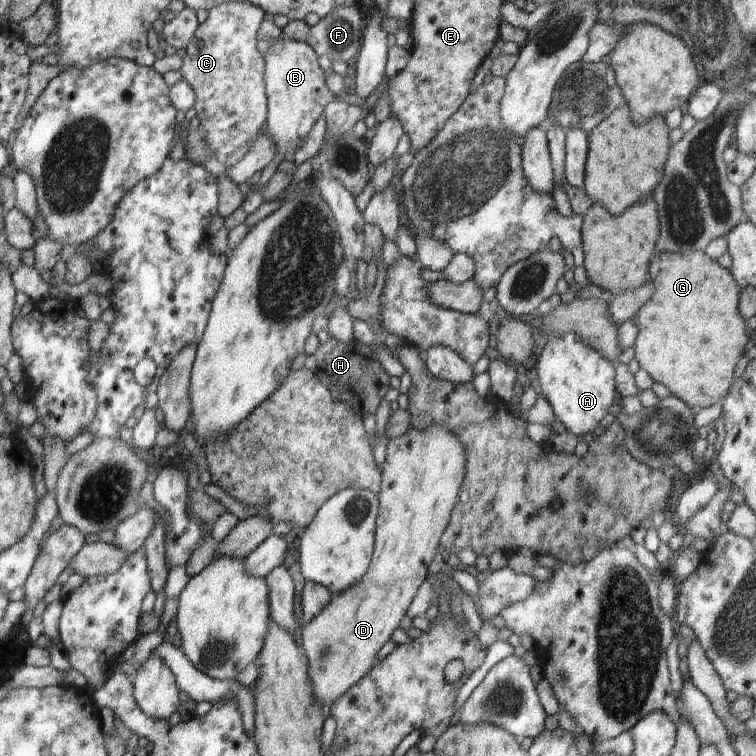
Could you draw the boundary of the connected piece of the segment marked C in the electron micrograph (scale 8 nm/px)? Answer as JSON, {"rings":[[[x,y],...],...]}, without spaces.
{"rings":[[[228,2],[209,10],[208,18],[198,25],[185,48],[180,74],[195,92],[196,118],[204,130],[206,148],[222,162],[240,146],[260,135],[267,120],[263,53],[258,51],[258,28],[264,10],[248,2]]]}

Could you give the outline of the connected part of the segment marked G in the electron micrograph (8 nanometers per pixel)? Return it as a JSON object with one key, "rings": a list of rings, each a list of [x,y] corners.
{"rings":[[[703,251],[689,252],[684,254],[672,254],[671,252],[662,252],[651,261],[648,267],[650,281],[654,284],[654,296],[646,301],[633,316],[636,326],[638,326],[638,336],[634,343],[635,358],[639,362],[641,369],[644,369],[655,382],[666,386],[670,390],[671,395],[674,395],[680,400],[683,400],[693,411],[699,412],[701,408],[713,408],[718,411],[718,404],[722,403],[726,398],[732,383],[734,382],[734,370],[740,357],[745,352],[746,344],[748,344],[748,328],[746,327],[746,320],[739,312],[739,294],[741,289],[734,280],[730,271],[723,268],[717,260],[708,258]]]}

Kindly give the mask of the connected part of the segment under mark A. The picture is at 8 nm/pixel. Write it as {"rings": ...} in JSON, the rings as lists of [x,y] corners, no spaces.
{"rings":[[[568,332],[545,342],[538,353],[535,368],[541,393],[552,407],[557,420],[566,426],[567,432],[579,439],[584,434],[594,433],[616,398],[615,364],[578,340],[574,332]]]}

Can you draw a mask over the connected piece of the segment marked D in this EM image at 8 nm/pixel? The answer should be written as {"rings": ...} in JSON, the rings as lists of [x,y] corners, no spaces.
{"rings":[[[430,424],[426,428],[414,429],[409,428],[403,435],[399,437],[393,437],[389,439],[386,449],[385,461],[381,467],[381,480],[380,490],[378,490],[378,502],[380,508],[378,510],[378,520],[376,520],[376,532],[375,534],[375,547],[368,568],[368,572],[363,576],[362,580],[359,580],[354,586],[347,588],[341,593],[337,593],[331,597],[330,604],[326,605],[326,608],[312,620],[305,624],[302,628],[302,646],[304,646],[305,655],[308,658],[308,676],[310,676],[310,682],[312,682],[312,688],[314,688],[314,700],[320,708],[326,709],[326,704],[334,704],[334,700],[338,700],[342,694],[348,692],[349,688],[352,688],[358,680],[362,678],[372,668],[375,659],[377,658],[378,650],[391,640],[390,637],[394,634],[394,630],[400,626],[402,618],[406,616],[406,610],[414,598],[414,594],[418,592],[420,584],[426,581],[426,576],[429,574],[428,564],[433,562],[436,558],[438,546],[441,544],[441,536],[444,529],[450,524],[450,517],[456,501],[458,500],[458,492],[462,486],[462,480],[466,476],[466,452],[464,452],[464,446],[460,444],[458,436],[454,436],[454,432],[450,432],[450,428],[444,426],[444,424]]]}

